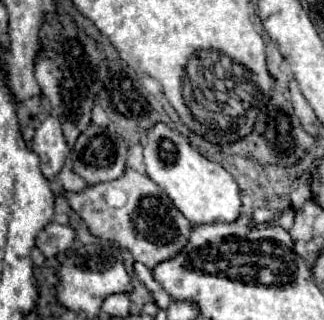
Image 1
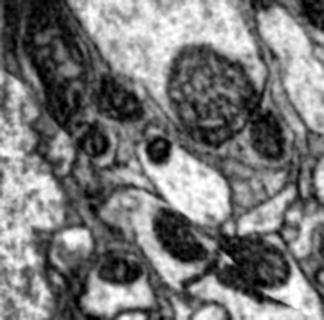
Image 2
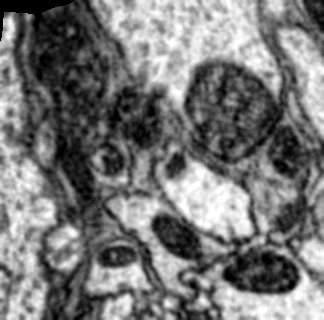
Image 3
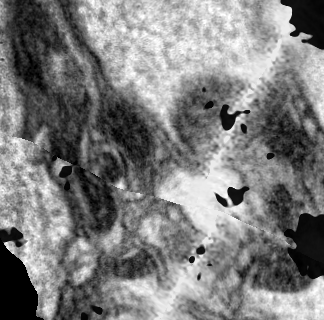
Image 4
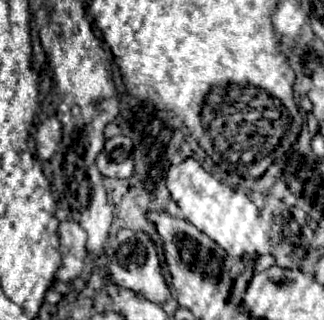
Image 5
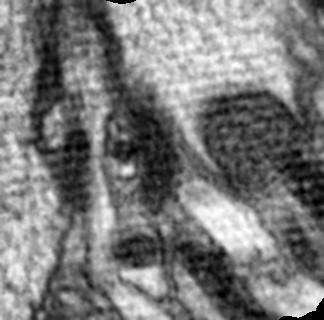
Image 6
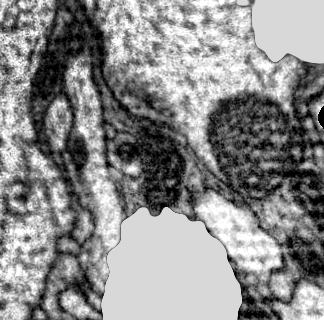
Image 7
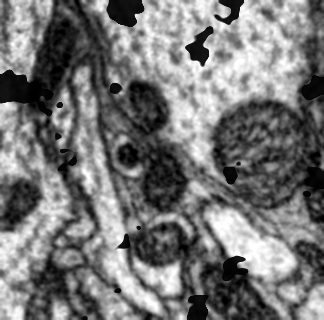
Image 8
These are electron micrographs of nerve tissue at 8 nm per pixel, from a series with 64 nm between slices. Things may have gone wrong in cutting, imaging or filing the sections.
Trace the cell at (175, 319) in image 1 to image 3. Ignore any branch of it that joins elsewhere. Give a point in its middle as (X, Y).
(201, 303)

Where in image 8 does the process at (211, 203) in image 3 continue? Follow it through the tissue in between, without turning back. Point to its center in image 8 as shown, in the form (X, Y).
(266, 257)

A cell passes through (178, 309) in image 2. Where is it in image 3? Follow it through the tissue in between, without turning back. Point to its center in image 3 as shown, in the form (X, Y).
(170, 303)

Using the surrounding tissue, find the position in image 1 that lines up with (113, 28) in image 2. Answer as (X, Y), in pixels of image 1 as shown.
(136, 30)

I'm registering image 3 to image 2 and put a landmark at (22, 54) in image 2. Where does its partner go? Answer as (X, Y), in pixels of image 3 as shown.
(29, 66)

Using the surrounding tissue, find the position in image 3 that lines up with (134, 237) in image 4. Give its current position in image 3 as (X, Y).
(123, 224)

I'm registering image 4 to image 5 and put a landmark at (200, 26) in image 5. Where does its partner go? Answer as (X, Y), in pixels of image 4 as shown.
(195, 27)

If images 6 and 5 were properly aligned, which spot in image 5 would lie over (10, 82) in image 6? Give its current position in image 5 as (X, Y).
(7, 87)

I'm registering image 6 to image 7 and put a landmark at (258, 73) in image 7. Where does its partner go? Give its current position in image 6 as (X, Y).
(259, 75)

